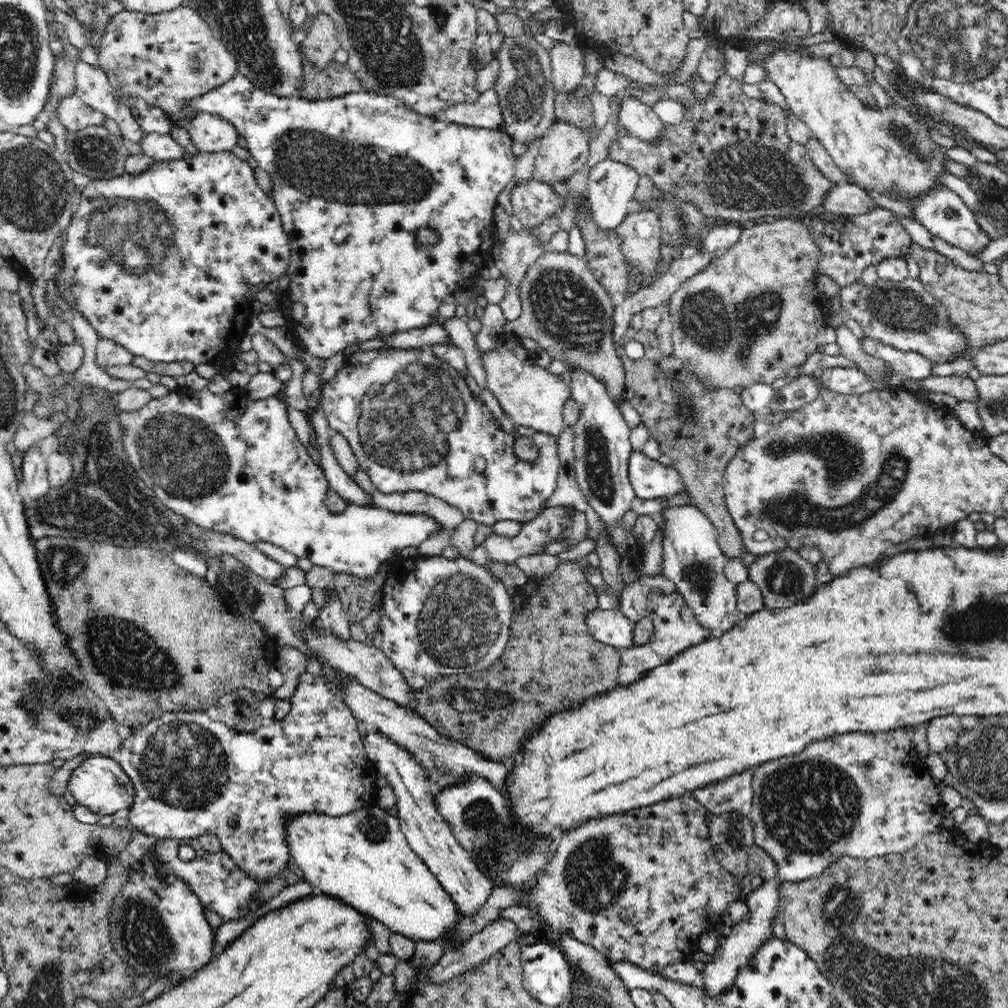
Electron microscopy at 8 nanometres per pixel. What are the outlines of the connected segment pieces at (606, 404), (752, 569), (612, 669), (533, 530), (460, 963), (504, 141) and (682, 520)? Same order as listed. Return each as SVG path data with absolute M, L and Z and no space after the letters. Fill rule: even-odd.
M569 371L570 378L572 378L571 398L573 398L580 407L580 416L573 424L574 429L574 472L576 481L578 481L580 490L584 493L588 503L596 514L601 518L604 523L605 531L609 536L609 542L616 547L619 555L623 558L628 552L633 552L637 542L632 531L626 526L622 518L624 514L632 508L632 500L636 498L635 490L629 479L629 458L632 455L633 445L630 442L629 436L631 428L625 421L620 406L606 394L607 387L601 384L600 380L596 380L594 375L586 374L581 371Z
M778 551L757 556L747 569L749 581L754 581L762 592L766 609L790 608L803 604L814 594L819 584L815 576L815 566L808 558L794 551Z
M566 561L554 568L554 572L546 575L544 580L538 580L536 594L520 598L528 608L514 606L514 620L511 623L510 640L506 650L490 670L482 672L478 678L488 686L470 686L470 680L476 676L463 674L460 677L442 675L440 678L426 684L422 689L413 689L413 703L410 709L414 714L433 726L442 736L461 742L472 750L479 752L494 762L503 761L516 763L521 760L521 752L526 742L542 728L548 716L554 712L574 706L586 699L593 698L603 691L611 691L617 687L618 669L621 665L621 652L609 645L594 639L586 620L590 612L597 611L598 594L587 582L586 576L577 561Z
M563 506L546 507L534 520L523 522L520 532L517 532L512 538L490 532L488 538L483 541L483 546L492 561L512 565L520 556L540 554L542 553L542 546L546 546L550 542L564 540L572 528L574 511Z
M498 917L484 925L478 934L472 935L456 950L448 949L447 953L430 967L426 979L436 984L449 981L467 970L474 969L507 944L516 942L519 937L520 932L514 922Z
M242 74L234 75L227 83L222 84L221 87L214 89L212 92L206 92L206 95L201 96L193 100L193 109L198 113L208 112L214 115L221 116L223 120L230 122L235 128L238 134L244 137L246 140L246 148L249 150L249 154L258 162L259 168L262 168L271 179L271 192L270 198L274 201L276 211L280 215L280 220L284 231L288 239L291 240L290 249L290 264L288 264L288 276L290 276L289 284L290 290L288 290L288 302L290 302L290 320L294 322L288 322L288 331L290 331L302 344L304 344L304 350L310 352L311 355L318 358L330 358L338 352L344 352L344 349L352 343L362 343L365 340L374 340L374 338L388 338L390 335L397 332L404 332L410 329L422 328L428 325L432 325L435 318L439 314L440 303L444 297L453 295L455 292L469 290L475 284L476 280L480 277L480 271L482 271L488 263L492 262L492 247L496 244L496 240L493 232L493 213L492 210L497 206L496 199L498 194L504 190L506 184L511 182L514 178L516 171L516 160L511 148L514 144L513 139L505 132L496 132L492 130L486 130L469 125L458 125L450 122L436 122L436 117L422 116L416 112L411 111L403 104L398 98L390 97L389 95L380 95L374 92L361 90L359 92L346 93L342 97L330 97L323 100L307 100L300 97L280 97L274 94L267 94L263 89L254 86L254 83ZM428 228L432 231L436 231L438 235L438 242L434 246L419 246L417 242L417 235L421 229Z
M688 504L664 509L656 523L664 534L662 540L662 575L676 585L677 593L684 597L684 603L694 612L696 620L702 627L710 629L716 635L732 630L746 616L741 614L737 608L737 585L729 582L725 576L724 566L726 566L728 558L719 547L716 529L710 519L698 507Z

